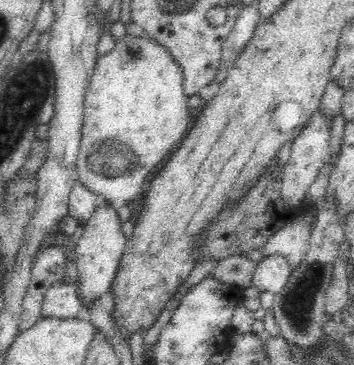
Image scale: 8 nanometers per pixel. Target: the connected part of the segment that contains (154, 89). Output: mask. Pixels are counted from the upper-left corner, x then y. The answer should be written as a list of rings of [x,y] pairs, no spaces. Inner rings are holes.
[[[126,35],[116,42],[113,50],[97,58],[94,74],[84,96],[82,128],[77,165],[77,180],[98,196],[101,201],[132,201],[140,193],[140,184],[164,164],[174,148],[188,132],[190,112],[182,87],[182,71],[166,48],[146,36],[133,38]]]

